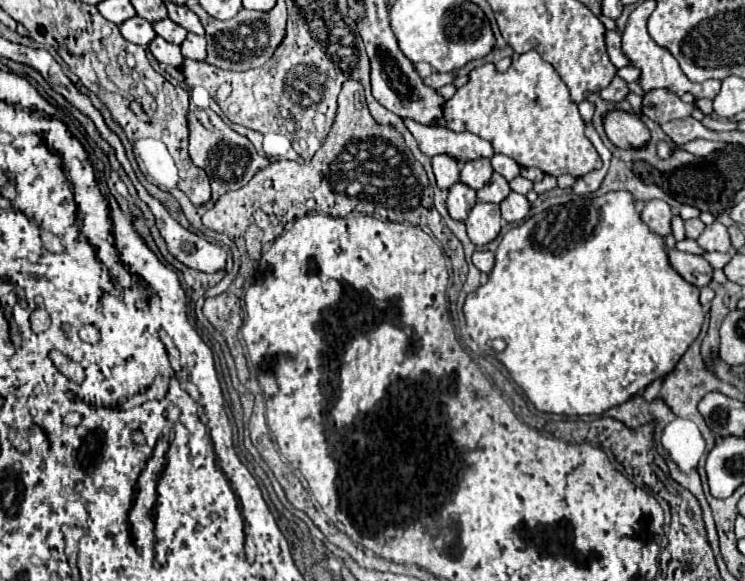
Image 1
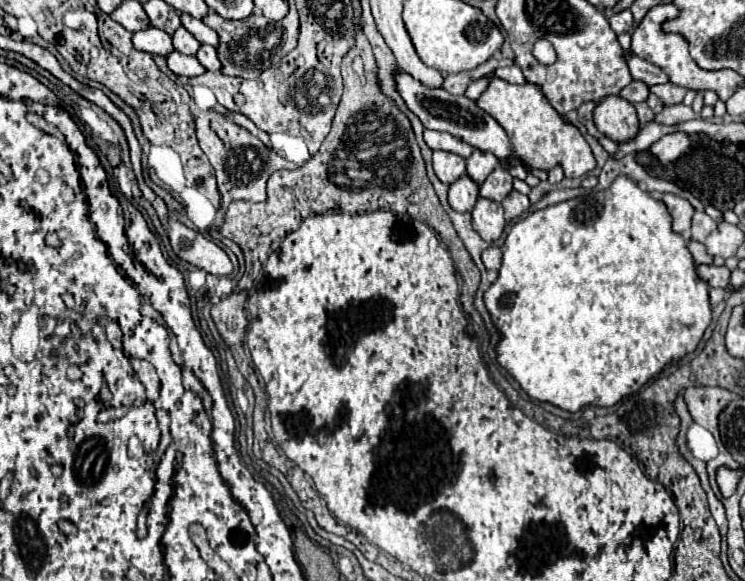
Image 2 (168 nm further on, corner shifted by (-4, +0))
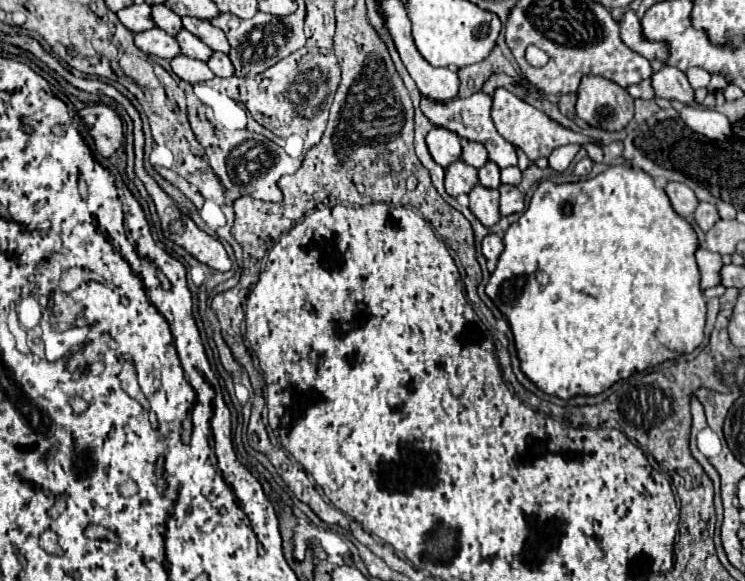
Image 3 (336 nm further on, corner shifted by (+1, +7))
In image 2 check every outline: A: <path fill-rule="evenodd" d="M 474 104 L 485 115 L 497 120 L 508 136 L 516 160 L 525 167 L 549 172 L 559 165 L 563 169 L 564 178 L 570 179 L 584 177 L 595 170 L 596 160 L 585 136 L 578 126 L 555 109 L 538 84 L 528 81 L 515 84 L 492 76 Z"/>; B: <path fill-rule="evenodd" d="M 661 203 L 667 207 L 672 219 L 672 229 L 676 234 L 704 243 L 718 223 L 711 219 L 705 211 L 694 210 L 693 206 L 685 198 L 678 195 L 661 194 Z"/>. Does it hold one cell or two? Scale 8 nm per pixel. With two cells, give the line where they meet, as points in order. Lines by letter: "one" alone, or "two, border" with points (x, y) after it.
A: one
B: two, border (695, 210), (691, 216), (689, 237)

